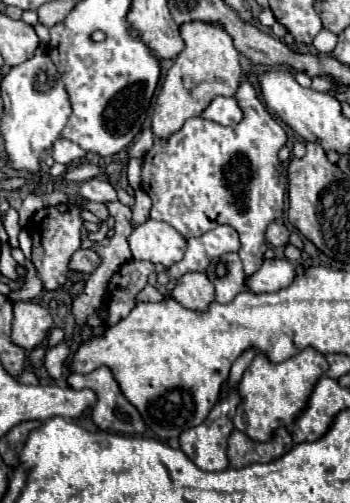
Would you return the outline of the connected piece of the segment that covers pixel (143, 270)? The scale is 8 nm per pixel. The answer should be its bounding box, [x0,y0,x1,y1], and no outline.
[105,262,153,324]

